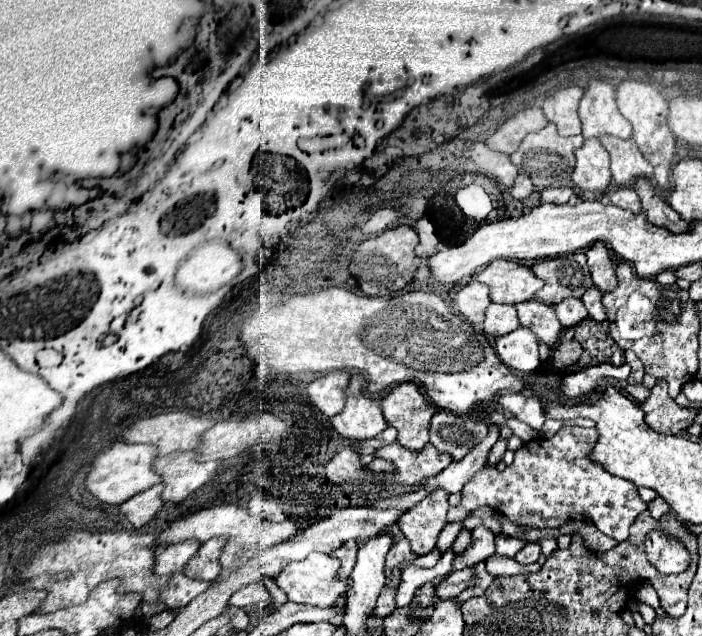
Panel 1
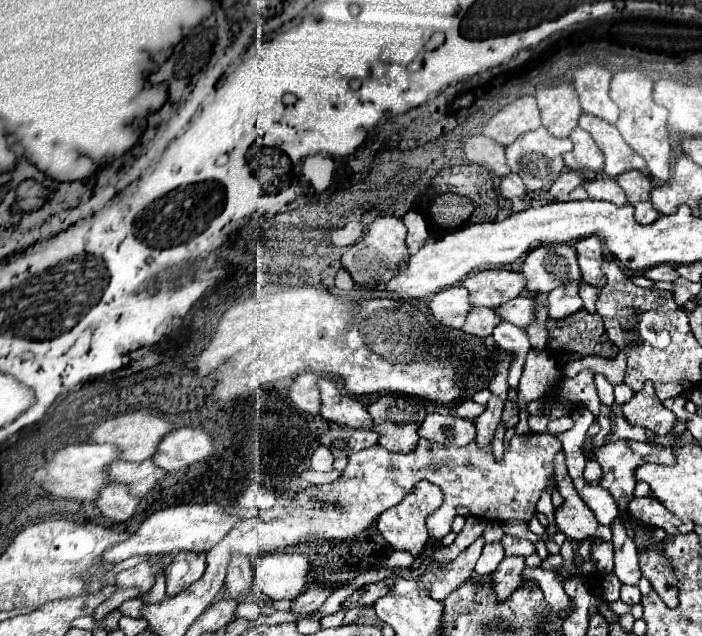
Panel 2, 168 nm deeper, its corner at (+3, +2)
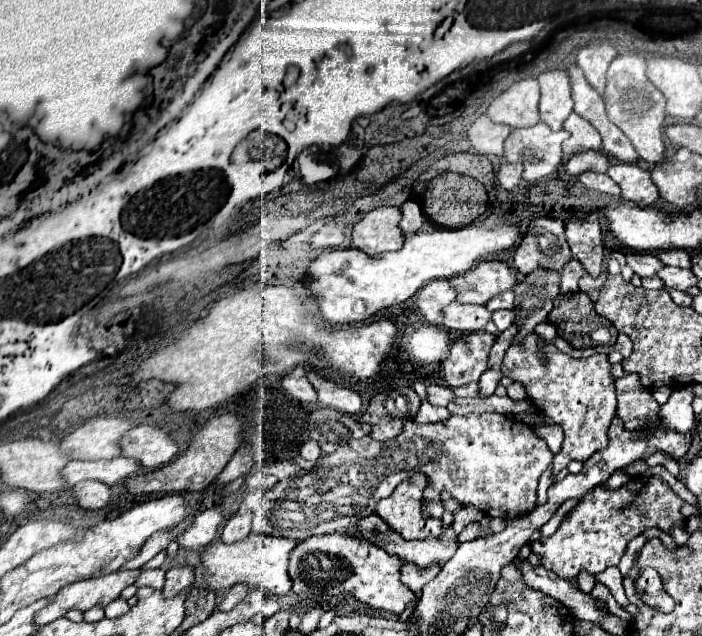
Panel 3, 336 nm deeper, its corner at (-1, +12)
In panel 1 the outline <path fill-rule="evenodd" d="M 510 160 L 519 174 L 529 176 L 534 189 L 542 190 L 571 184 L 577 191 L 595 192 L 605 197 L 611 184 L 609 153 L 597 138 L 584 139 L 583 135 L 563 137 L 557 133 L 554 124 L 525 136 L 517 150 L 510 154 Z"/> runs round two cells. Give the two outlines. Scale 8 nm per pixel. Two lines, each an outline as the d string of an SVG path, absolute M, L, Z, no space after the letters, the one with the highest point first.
M547 124L539 132L525 136L517 150L510 154L510 160L519 174L529 176L535 190L566 186L571 184L570 178L576 163L574 150L583 144L583 135L563 137L557 133L554 124Z
M597 138L584 139L584 144L574 150L574 169L571 186L577 191L595 192L605 197L611 184L609 172L609 153Z

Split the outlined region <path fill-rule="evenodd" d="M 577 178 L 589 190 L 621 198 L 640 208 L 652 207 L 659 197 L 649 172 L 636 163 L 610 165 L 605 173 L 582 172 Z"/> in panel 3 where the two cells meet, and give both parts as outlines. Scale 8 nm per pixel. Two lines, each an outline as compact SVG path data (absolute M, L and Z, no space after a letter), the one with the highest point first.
M636 163L610 165L605 174L620 187L622 201L646 208L658 200L658 187L652 182L649 172Z
M587 171L582 172L577 178L589 190L595 190L598 193L613 197L613 199L621 198L620 187L605 173Z

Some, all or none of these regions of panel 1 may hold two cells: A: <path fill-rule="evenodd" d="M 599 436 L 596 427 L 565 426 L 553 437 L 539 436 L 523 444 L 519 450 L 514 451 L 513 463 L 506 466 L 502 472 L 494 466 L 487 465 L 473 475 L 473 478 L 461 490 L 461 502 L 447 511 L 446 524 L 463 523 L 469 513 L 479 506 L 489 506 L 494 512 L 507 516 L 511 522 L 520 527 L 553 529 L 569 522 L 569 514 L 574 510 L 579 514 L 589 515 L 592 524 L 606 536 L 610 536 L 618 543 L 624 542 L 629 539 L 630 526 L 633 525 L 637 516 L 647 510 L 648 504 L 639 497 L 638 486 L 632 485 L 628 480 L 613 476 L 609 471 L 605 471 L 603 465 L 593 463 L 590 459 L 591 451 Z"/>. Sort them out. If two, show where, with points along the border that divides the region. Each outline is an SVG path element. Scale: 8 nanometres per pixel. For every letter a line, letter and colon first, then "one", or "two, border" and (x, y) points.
A: one

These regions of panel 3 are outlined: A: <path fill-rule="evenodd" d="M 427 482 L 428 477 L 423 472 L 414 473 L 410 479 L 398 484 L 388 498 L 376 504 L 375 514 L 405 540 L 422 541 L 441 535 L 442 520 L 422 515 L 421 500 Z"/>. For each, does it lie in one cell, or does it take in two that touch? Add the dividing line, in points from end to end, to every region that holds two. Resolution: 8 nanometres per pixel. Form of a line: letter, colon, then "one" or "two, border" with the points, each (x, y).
A: one

